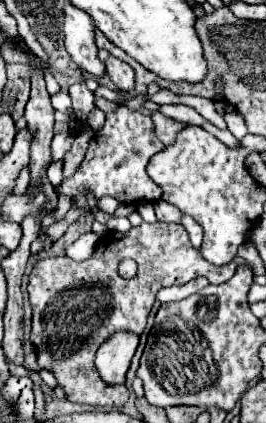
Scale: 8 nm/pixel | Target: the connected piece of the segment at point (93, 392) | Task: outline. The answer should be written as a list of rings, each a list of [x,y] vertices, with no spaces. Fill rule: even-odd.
[[[142,222],[128,232],[110,232],[102,238],[102,244],[96,246],[94,256],[84,262],[70,260],[68,256],[46,258],[36,264],[30,272],[30,304],[34,310],[32,318],[32,342],[38,350],[38,366],[52,370],[58,378],[58,384],[64,388],[66,398],[78,404],[92,404],[92,406],[124,406],[128,400],[128,388],[124,384],[106,384],[94,366],[94,354],[98,346],[108,340],[118,330],[132,330],[142,334],[146,328],[147,318],[156,300],[156,292],[164,286],[180,286],[198,276],[206,276],[210,284],[222,284],[234,276],[238,262],[226,266],[214,266],[202,258],[198,250],[192,248],[188,232],[182,224],[168,224],[168,222]],[[122,258],[134,258],[138,262],[138,274],[132,280],[124,280],[118,276],[116,268]]]

